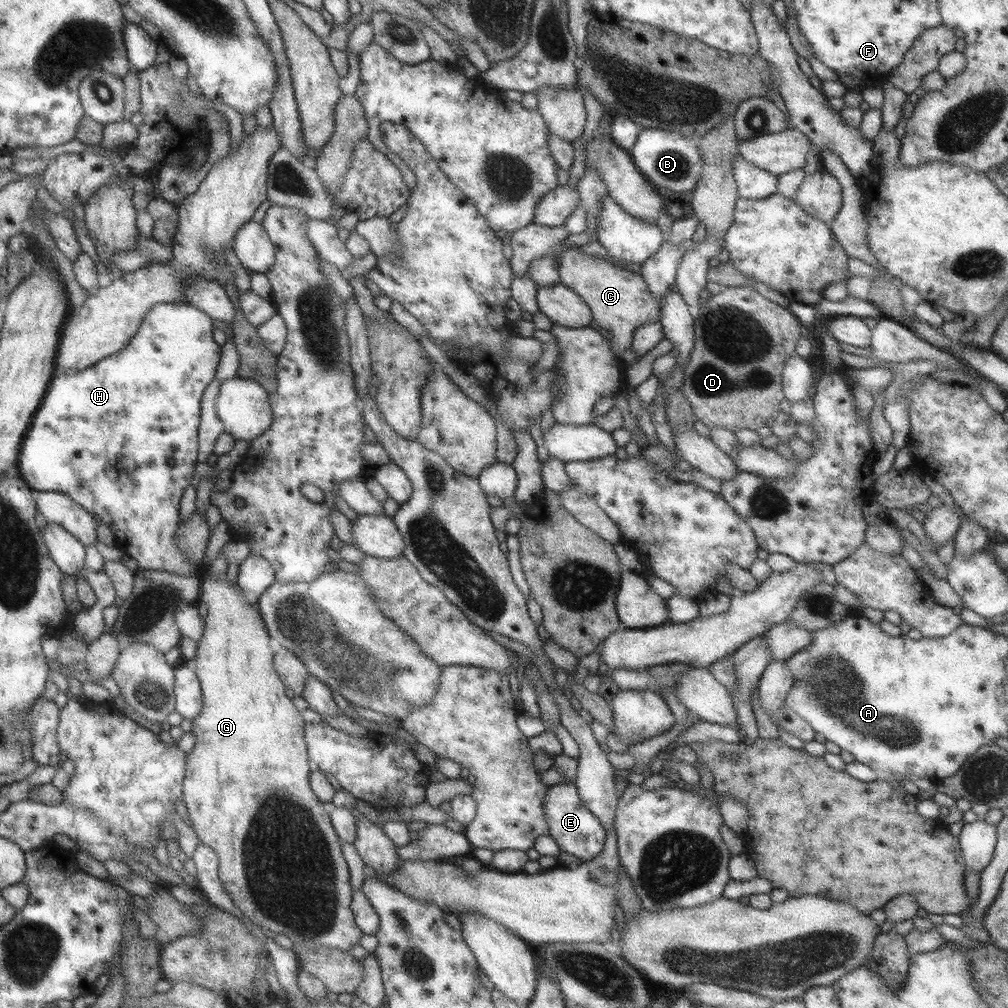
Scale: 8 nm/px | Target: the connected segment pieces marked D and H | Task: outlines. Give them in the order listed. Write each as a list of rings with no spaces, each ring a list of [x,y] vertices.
[[[735,286],[725,287],[718,294],[713,294],[709,299],[704,300],[695,312],[694,328],[695,328],[695,344],[694,351],[691,353],[690,362],[684,368],[685,380],[681,386],[681,391],[684,392],[684,397],[689,401],[690,407],[693,411],[693,419],[703,422],[709,429],[712,428],[726,428],[733,433],[743,428],[756,431],[760,426],[765,426],[770,419],[778,415],[782,410],[782,402],[784,402],[784,391],[782,386],[782,372],[786,361],[790,356],[796,354],[796,345],[801,336],[800,321],[789,307],[782,307],[776,302],[770,301],[768,298],[758,293],[753,286]]]
[[[170,302],[155,304],[143,323],[138,333],[130,340],[122,351],[116,355],[108,356],[99,361],[96,365],[80,372],[68,370],[68,372],[56,372],[50,382],[49,389],[41,406],[38,408],[28,432],[23,436],[22,448],[20,448],[20,477],[28,486],[37,491],[52,491],[69,494],[70,498],[77,502],[84,510],[93,513],[102,523],[107,524],[116,535],[116,548],[136,560],[136,565],[142,569],[156,569],[187,575],[200,572],[183,554],[175,539],[175,530],[180,524],[179,510],[180,498],[184,490],[191,485],[195,473],[195,466],[198,464],[199,455],[199,426],[201,423],[201,401],[205,388],[214,383],[216,372],[221,360],[222,341],[214,327],[214,320],[203,310],[196,308],[188,302]]]

